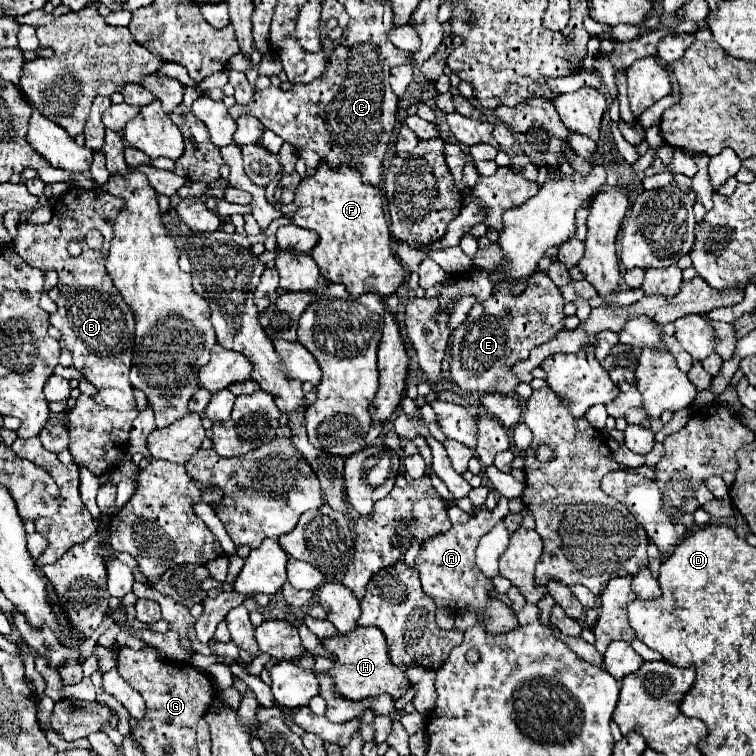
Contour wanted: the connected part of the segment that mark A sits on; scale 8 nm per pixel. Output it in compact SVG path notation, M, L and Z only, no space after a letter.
M501 496L495 510L481 508L471 516L471 520L467 524L453 524L447 532L431 536L429 540L425 540L425 544L421 544L421 552L415 562L415 566L419 570L423 592L429 598L433 598L433 602L439 610L449 610L453 614L473 612L479 620L479 624L491 634L509 632L519 626L515 612L509 610L501 600L497 600L489 594L491 590L495 590L495 586L479 570L479 566L475 562L475 548L477 548L481 536L485 536L495 524L499 524L509 514L507 502L509 500L505 500L505 497Z

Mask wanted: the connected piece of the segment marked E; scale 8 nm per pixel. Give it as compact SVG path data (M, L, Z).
M543 272L529 276L527 288L521 294L513 294L511 282L497 282L493 294L481 304L475 304L465 322L451 332L453 358L449 372L453 382L467 392L499 392L513 396L519 384L513 366L527 360L535 346L551 340L563 328L563 306L561 290Z

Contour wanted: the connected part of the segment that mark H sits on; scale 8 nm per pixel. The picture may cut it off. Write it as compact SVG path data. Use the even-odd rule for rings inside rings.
M357 626L357 630L349 634L335 634L333 638L327 638L323 646L337 656L335 668L329 670L329 674L335 678L335 690L349 700L363 700L381 694L389 694L397 700L411 688L411 682L405 674L407 666L405 664L397 666L391 662L385 636L379 628Z

